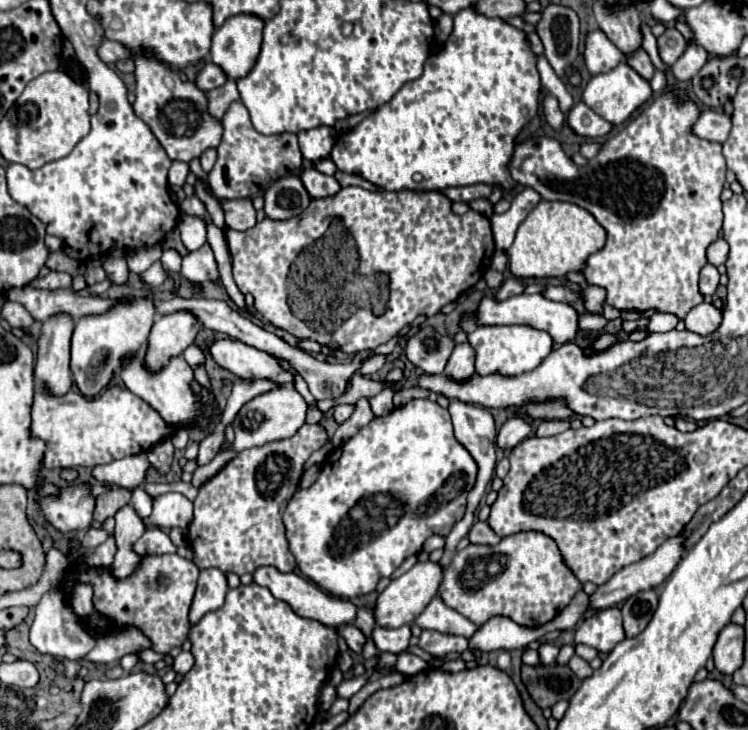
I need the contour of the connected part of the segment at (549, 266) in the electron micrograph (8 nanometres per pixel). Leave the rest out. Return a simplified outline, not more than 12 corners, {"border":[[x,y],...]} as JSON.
{"border":[[539,201],[509,247],[519,279],[581,271],[605,229],[575,203]]}

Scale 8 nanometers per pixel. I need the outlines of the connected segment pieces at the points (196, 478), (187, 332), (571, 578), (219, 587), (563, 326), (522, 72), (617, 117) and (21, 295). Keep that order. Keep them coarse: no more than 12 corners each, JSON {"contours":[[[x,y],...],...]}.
{"contours":[[[293,385],[263,393],[233,421],[233,447],[193,473],[201,487],[233,457],[293,437],[307,403]],[[191,311],[155,321],[149,365],[161,369],[183,353],[201,329]],[[549,535],[467,545],[439,595],[475,625],[555,619],[581,589]],[[203,569],[199,575],[189,623],[225,603],[225,573]],[[543,295],[483,297],[477,325],[531,325],[575,339],[577,311]],[[475,7],[337,139],[385,191],[511,189],[539,111],[527,33]],[[625,61],[591,77],[583,101],[621,125],[653,95]],[[9,289],[37,321],[53,313],[73,319],[105,313],[115,303],[73,289]]]}

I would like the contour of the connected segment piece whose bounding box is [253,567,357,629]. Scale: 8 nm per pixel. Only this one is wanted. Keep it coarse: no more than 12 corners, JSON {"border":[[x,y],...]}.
{"border":[[273,567],[257,585],[297,615],[337,629],[357,619],[357,605],[325,593],[297,573]]}

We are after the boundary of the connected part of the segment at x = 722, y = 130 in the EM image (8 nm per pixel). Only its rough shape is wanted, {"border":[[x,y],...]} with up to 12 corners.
{"border":[[713,109],[701,111],[693,127],[697,137],[723,143],[731,117]]}

